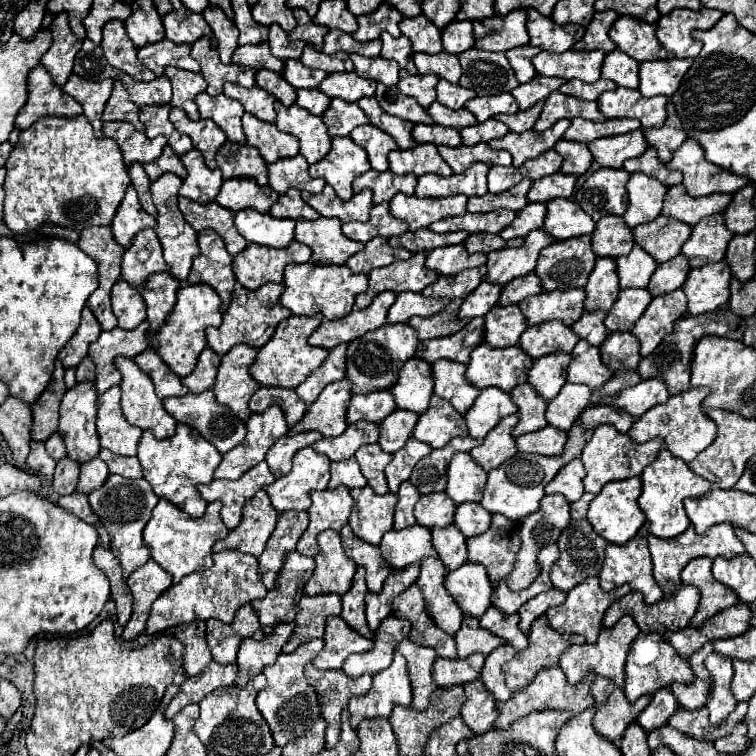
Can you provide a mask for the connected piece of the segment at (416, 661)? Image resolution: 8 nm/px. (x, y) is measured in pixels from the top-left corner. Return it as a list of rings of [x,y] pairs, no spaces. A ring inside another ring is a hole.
[[[405,638],[403,642],[397,644],[397,652],[401,652],[407,660],[407,670],[409,670],[409,680],[413,688],[413,702],[411,706],[415,710],[425,710],[429,706],[431,694],[437,690],[435,680],[431,676],[431,666],[437,658],[435,650],[427,646],[419,646]]]

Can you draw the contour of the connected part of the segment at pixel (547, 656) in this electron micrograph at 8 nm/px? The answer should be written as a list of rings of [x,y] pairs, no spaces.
[[[539,616],[529,632],[529,646],[517,652],[511,662],[503,666],[505,682],[509,690],[525,688],[541,668],[555,666],[563,650],[571,644],[583,644],[585,638],[579,634],[559,634],[547,624],[547,616]]]

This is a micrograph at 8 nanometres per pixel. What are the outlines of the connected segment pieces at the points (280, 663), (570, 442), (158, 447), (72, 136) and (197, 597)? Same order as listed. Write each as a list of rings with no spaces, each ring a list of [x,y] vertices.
[[[321,638],[309,640],[309,642],[301,644],[291,654],[279,654],[277,662],[263,670],[263,674],[267,678],[267,686],[257,694],[257,708],[263,714],[263,718],[267,720],[271,732],[273,732],[275,746],[285,746],[291,738],[297,738],[299,734],[305,734],[305,730],[311,728],[311,722],[321,716],[317,694],[315,694],[315,690],[311,690],[311,684],[303,676],[305,664],[309,660],[313,660],[321,650],[323,650],[323,640]]]
[[[575,420],[573,428],[569,430],[569,438],[567,438],[567,444],[565,444],[565,450],[561,456],[551,458],[551,456],[539,456],[539,454],[517,454],[517,456],[509,458],[499,468],[489,472],[481,506],[485,510],[489,510],[491,514],[503,514],[515,522],[521,522],[525,516],[539,510],[539,502],[545,496],[543,488],[555,478],[555,474],[565,464],[569,464],[573,458],[581,456],[585,444],[587,444],[587,438],[583,434],[583,428],[581,428],[579,420]]]
[[[177,424],[175,436],[167,440],[157,440],[149,430],[145,430],[137,444],[137,458],[143,466],[145,480],[153,486],[159,498],[167,498],[169,502],[173,502],[193,518],[199,518],[205,514],[207,502],[201,498],[197,486],[213,480],[213,472],[221,464],[223,456],[197,430],[193,430],[187,424]]]
[[[85,116],[37,120],[21,132],[7,164],[5,178],[5,218],[15,234],[31,234],[43,224],[71,230],[109,226],[121,204],[131,178],[119,146],[111,140],[97,140]]]
[[[227,550],[213,554],[213,566],[203,572],[193,572],[185,576],[179,584],[173,584],[163,596],[153,602],[149,620],[147,620],[147,634],[161,634],[169,628],[179,624],[187,624],[193,620],[209,620],[217,618],[225,624],[233,622],[233,614],[239,606],[255,600],[265,598],[267,588],[259,578],[259,562],[251,554]]]

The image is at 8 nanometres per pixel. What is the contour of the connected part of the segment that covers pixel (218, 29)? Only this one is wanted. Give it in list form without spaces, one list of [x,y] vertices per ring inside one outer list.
[[[209,6],[203,12],[203,18],[211,26],[215,38],[217,38],[217,50],[221,54],[223,64],[231,64],[231,56],[235,52],[237,44],[237,26],[225,16],[225,12],[217,6]]]

